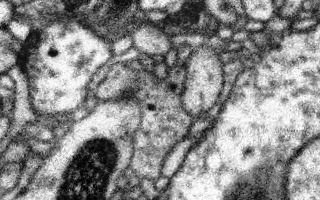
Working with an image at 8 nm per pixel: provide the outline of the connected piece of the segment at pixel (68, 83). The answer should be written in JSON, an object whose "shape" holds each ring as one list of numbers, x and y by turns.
{"shape":[[55,19,36,26,19,53,19,65,28,75,32,109,56,122,77,111,87,99,88,83,94,73,112,59,111,42,74,19]]}

